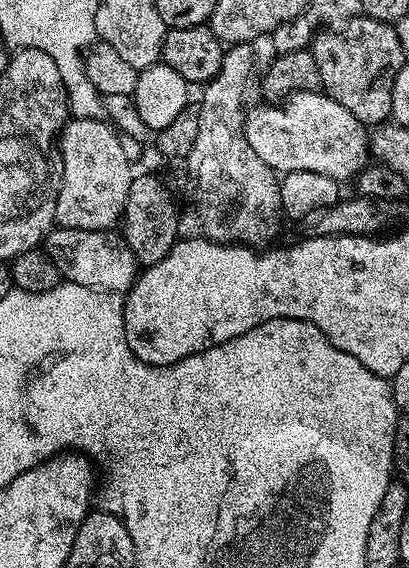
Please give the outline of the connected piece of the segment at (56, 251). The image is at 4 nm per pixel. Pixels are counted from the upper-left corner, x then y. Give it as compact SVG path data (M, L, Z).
M55 228L45 239L45 250L51 255L60 275L68 282L122 295L137 281L137 259L134 252L118 233L111 230Z

